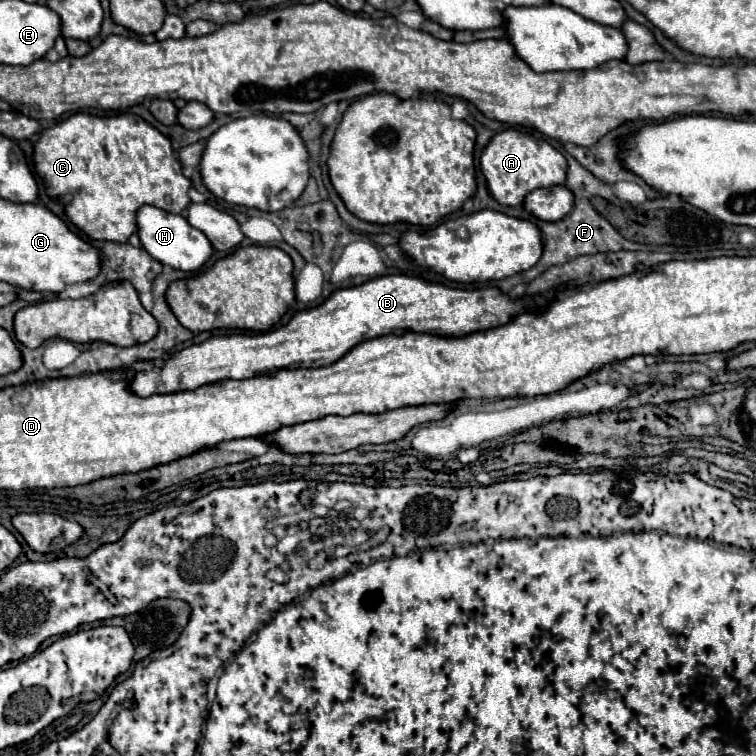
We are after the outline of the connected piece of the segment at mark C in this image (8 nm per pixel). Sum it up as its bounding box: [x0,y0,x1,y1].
[32,112,192,242]

